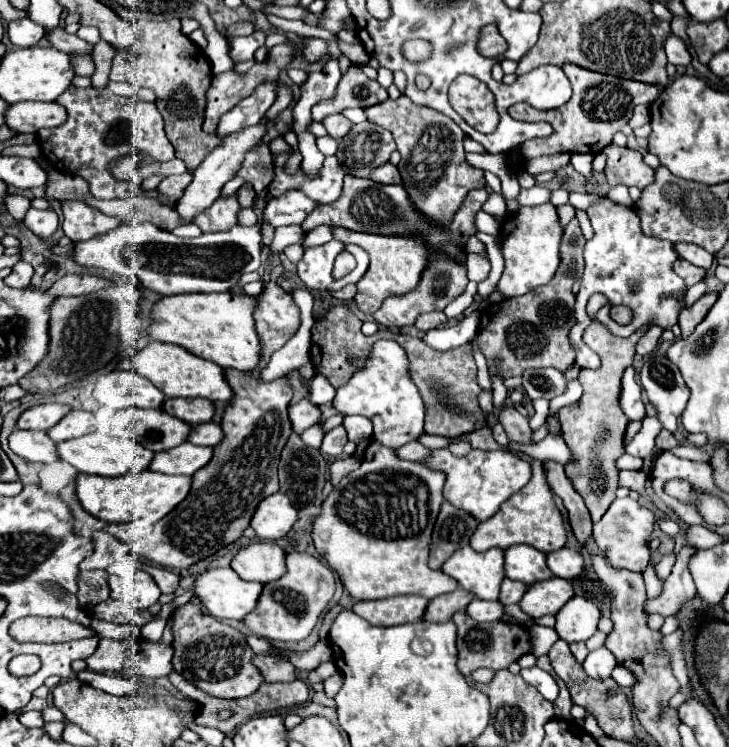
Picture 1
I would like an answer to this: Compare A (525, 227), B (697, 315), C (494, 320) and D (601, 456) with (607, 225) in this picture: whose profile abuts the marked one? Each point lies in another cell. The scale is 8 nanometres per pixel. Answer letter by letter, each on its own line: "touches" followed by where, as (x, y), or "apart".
A: apart
B: touches (678, 314)
C: touches (569, 331)
D: touches (611, 334)

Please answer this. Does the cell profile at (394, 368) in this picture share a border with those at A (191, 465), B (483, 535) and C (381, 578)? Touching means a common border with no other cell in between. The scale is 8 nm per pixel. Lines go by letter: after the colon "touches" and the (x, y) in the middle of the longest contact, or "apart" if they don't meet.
A: apart
B: apart
C: touches (383, 444)

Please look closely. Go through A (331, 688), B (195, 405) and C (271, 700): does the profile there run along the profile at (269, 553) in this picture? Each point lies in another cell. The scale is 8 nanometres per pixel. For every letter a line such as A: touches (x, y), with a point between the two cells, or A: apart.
A: apart
B: apart
C: apart

